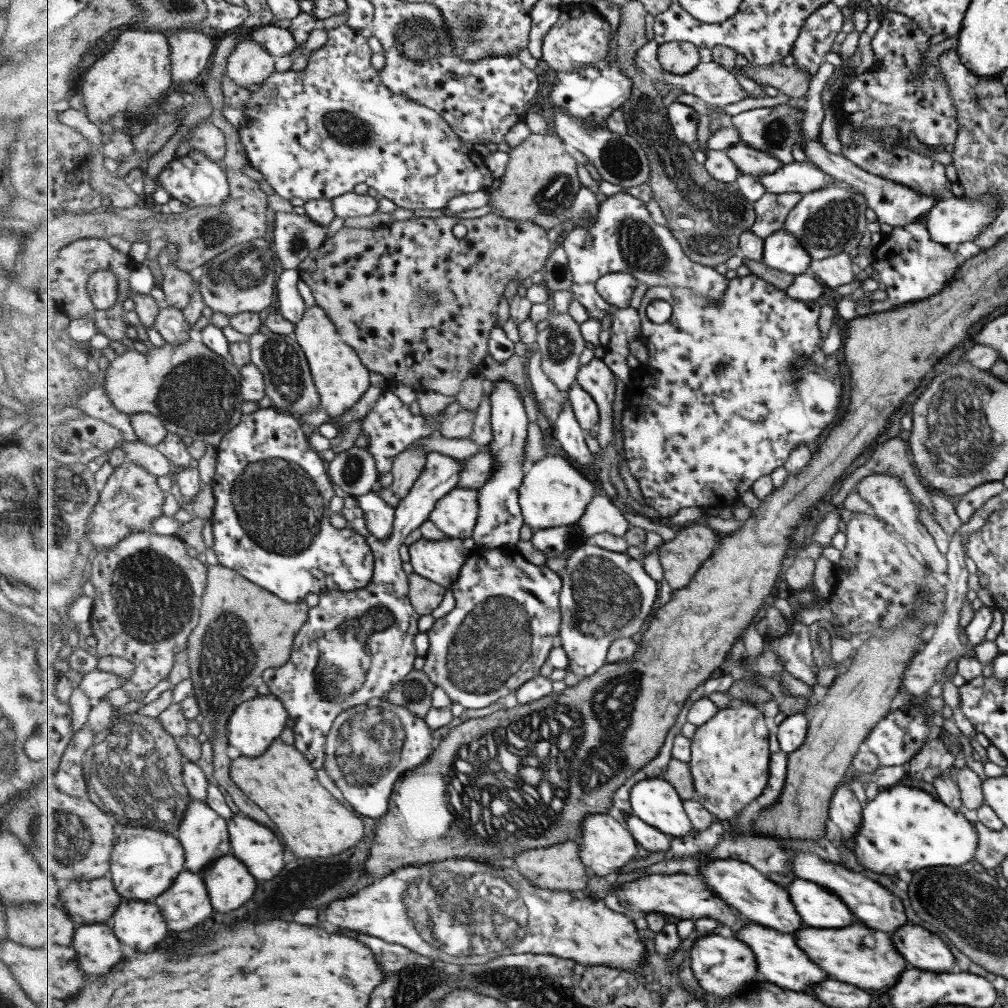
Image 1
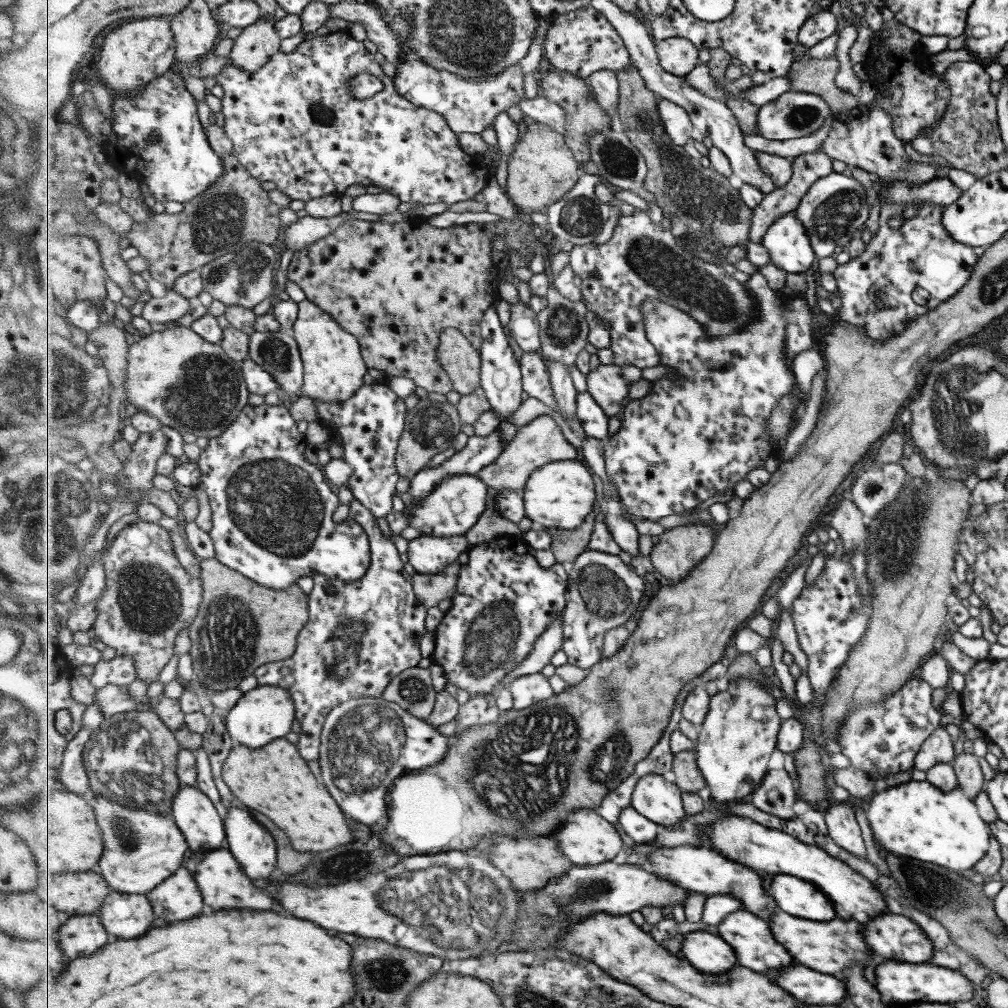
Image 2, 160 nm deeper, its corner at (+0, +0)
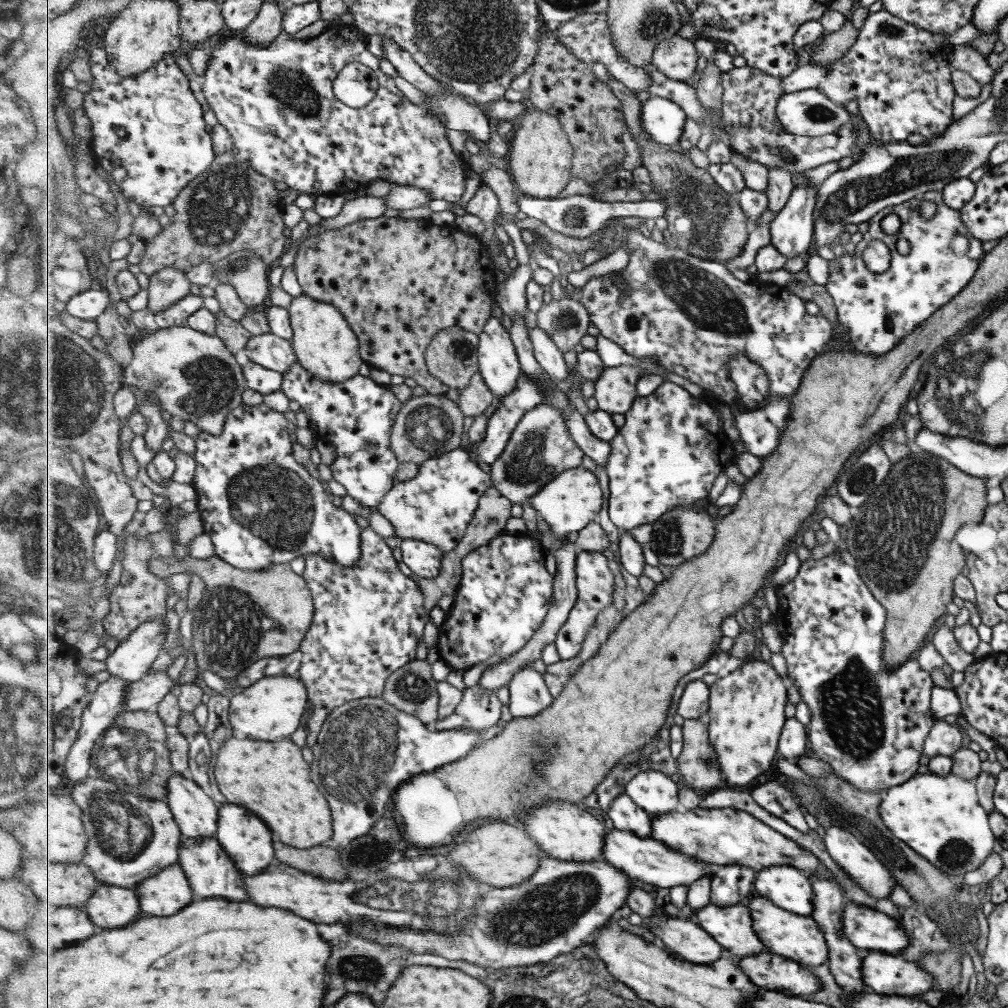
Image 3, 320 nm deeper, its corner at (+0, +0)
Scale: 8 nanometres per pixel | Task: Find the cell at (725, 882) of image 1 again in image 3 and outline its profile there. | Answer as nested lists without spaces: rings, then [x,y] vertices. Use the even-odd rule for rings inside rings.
[[[614,828],[608,832],[607,839],[604,841],[604,859],[609,864],[619,868],[632,878],[642,880],[655,887],[672,889],[674,886],[691,886],[698,878],[709,875],[713,878],[715,874],[716,867],[711,863],[693,858],[678,850],[671,850],[664,842],[655,840],[652,836],[641,838],[635,833]]]

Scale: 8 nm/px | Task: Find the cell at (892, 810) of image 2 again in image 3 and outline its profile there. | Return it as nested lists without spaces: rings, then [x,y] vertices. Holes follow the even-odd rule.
[[[949,772],[945,776],[937,776],[933,773],[914,774],[910,776],[902,784],[886,789],[880,799],[877,807],[878,815],[881,817],[882,823],[899,839],[902,840],[909,848],[912,848],[919,856],[922,856],[929,864],[938,868],[943,874],[965,874],[970,870],[977,868],[992,853],[994,836],[990,826],[988,825],[988,814],[981,808],[977,802],[975,779],[963,780],[961,777],[955,776]]]

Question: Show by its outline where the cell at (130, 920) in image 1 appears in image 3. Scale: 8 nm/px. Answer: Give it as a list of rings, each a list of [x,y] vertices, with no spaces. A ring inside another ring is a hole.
[[[102,883],[84,909],[103,929],[123,928],[145,915],[139,908],[140,897],[135,892],[135,889]]]

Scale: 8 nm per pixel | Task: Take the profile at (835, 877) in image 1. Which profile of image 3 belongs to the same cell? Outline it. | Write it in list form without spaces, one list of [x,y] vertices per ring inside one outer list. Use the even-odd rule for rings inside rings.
[[[697,807],[696,809],[679,808],[669,814],[655,815],[652,818],[652,837],[655,840],[664,842],[671,850],[678,850],[683,854],[688,854],[693,858],[704,860],[713,866],[726,864],[740,864],[754,868],[757,872],[766,869],[768,866],[793,865],[795,868],[801,869],[807,876],[811,873],[817,873],[822,880],[827,879],[833,881],[839,888],[839,884],[835,882],[834,876],[822,868],[818,864],[818,860],[804,848],[799,847],[798,842],[794,842],[790,838],[783,836],[755,815],[749,814],[744,810],[737,810],[733,807]]]

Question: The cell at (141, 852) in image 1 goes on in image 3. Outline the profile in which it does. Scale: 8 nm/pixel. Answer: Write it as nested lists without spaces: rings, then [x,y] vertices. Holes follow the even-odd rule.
[[[94,775],[89,776],[83,783],[67,785],[67,792],[80,805],[84,825],[88,832],[88,850],[82,862],[89,865],[103,884],[135,889],[148,876],[156,875],[165,867],[179,863],[180,846],[185,836],[181,832],[180,824],[176,821],[168,801],[149,799],[125,790],[115,781]]]

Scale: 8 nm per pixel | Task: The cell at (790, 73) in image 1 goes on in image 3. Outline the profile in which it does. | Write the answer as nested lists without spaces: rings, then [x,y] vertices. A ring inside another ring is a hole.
[[[845,21],[837,32],[828,33],[813,46],[807,64],[829,68],[831,64],[835,64],[835,60],[839,62],[847,54],[846,50],[855,42],[857,34],[858,30],[855,30],[850,22]]]

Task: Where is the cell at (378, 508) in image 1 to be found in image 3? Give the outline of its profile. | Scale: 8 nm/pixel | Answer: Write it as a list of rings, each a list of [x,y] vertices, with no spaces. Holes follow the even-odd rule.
[[[298,360],[283,375],[284,393],[291,400],[298,402],[301,409],[308,415],[309,425],[314,430],[317,439],[332,444],[336,449],[336,458],[331,464],[333,475],[335,475],[334,480],[345,486],[348,498],[365,508],[377,510],[384,503],[385,495],[389,494],[396,484],[395,474],[399,468],[399,460],[391,448],[391,435],[395,419],[404,405],[400,397],[392,391],[390,386],[377,384],[368,376],[357,375],[344,383],[322,381]]]

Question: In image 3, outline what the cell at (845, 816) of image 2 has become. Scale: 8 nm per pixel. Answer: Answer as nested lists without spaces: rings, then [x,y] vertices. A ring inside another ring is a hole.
[[[830,826],[820,831],[822,843],[825,852],[833,859],[833,862],[840,866],[840,869],[850,876],[855,884],[864,890],[869,896],[873,898],[888,898],[893,890],[896,881],[889,874],[889,871],[865,848],[861,841],[857,840],[852,834],[838,826]]]

